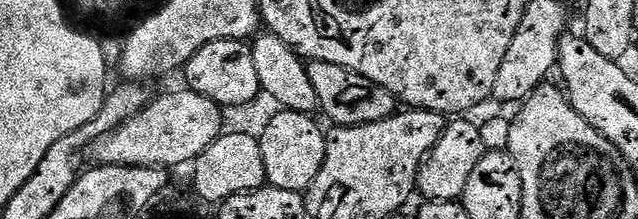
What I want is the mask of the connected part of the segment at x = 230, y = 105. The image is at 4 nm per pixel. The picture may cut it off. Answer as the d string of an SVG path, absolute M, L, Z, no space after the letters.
M221 39L217 43L205 43L205 47L201 47L197 51L197 55L193 55L193 59L187 61L186 73L186 88L192 89L197 95L205 95L205 99L213 99L213 103L217 103L227 111L239 109L242 105L251 105L258 97L261 97L261 79L257 79L257 67L253 63L253 51L247 41Z

